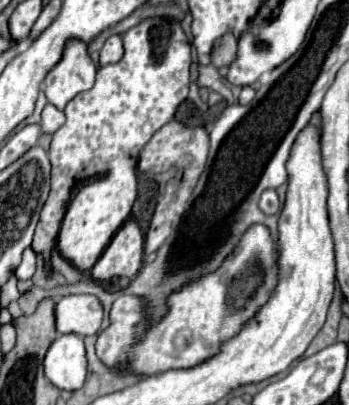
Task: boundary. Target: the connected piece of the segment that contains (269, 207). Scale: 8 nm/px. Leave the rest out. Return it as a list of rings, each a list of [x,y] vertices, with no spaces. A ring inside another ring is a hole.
[[[266,190],[260,200],[260,210],[264,214],[278,214],[280,212],[280,198],[276,190]]]

